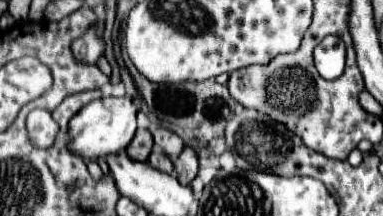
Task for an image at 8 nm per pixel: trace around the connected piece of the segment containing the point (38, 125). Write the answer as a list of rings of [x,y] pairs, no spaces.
[[[32,109],[28,113],[26,119],[26,129],[28,129],[28,139],[32,141],[32,145],[36,145],[38,149],[48,149],[54,145],[56,141],[56,121],[52,119],[52,115],[44,109]]]

